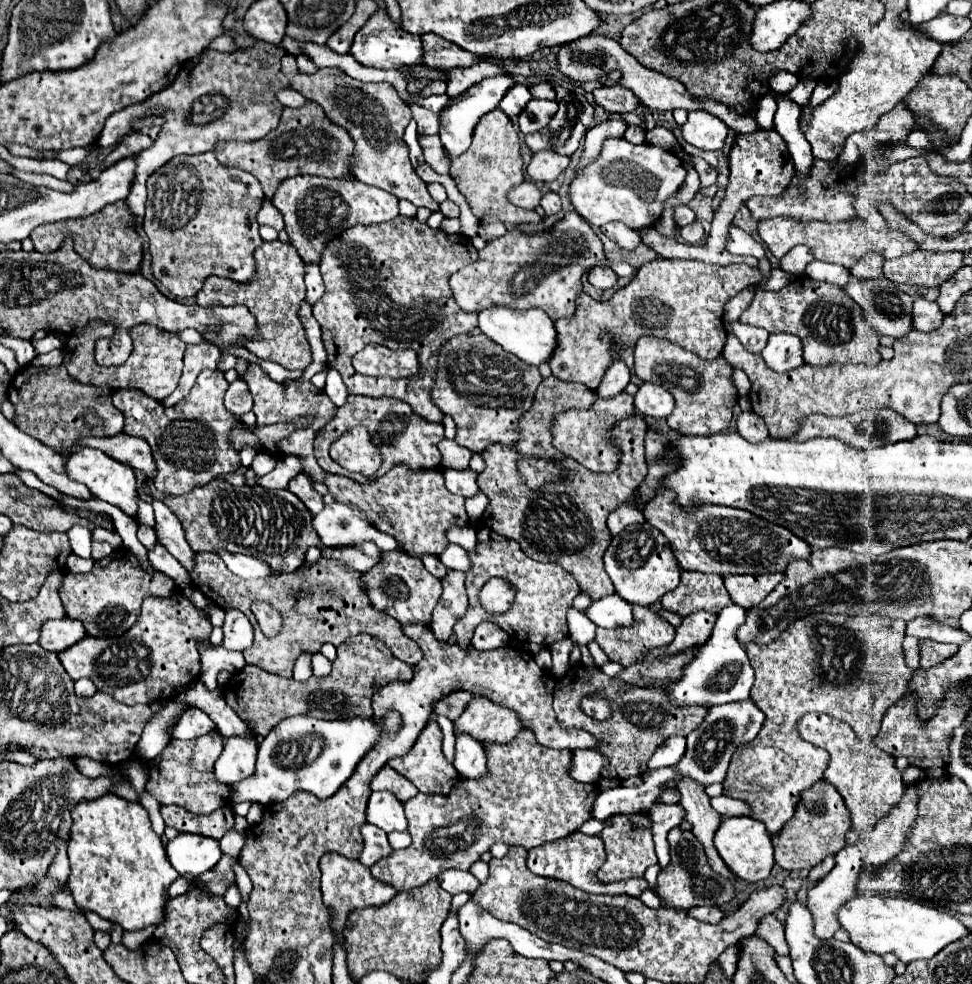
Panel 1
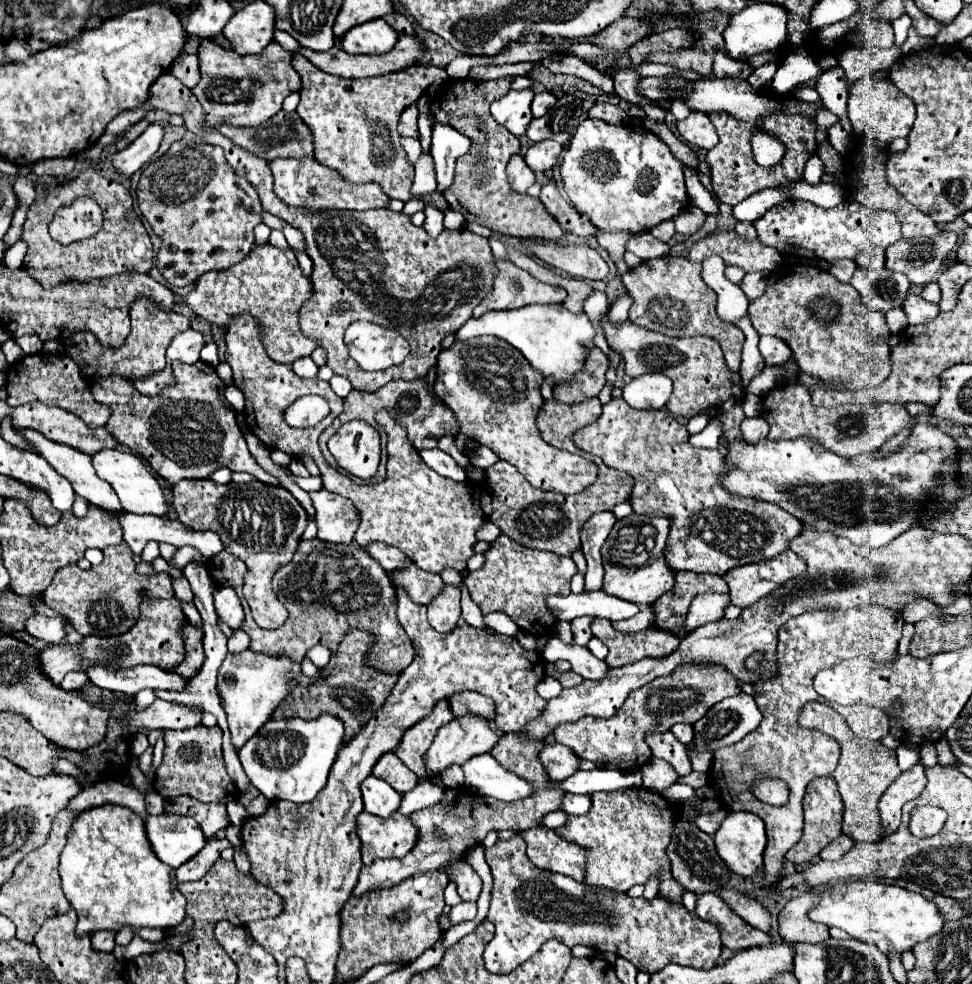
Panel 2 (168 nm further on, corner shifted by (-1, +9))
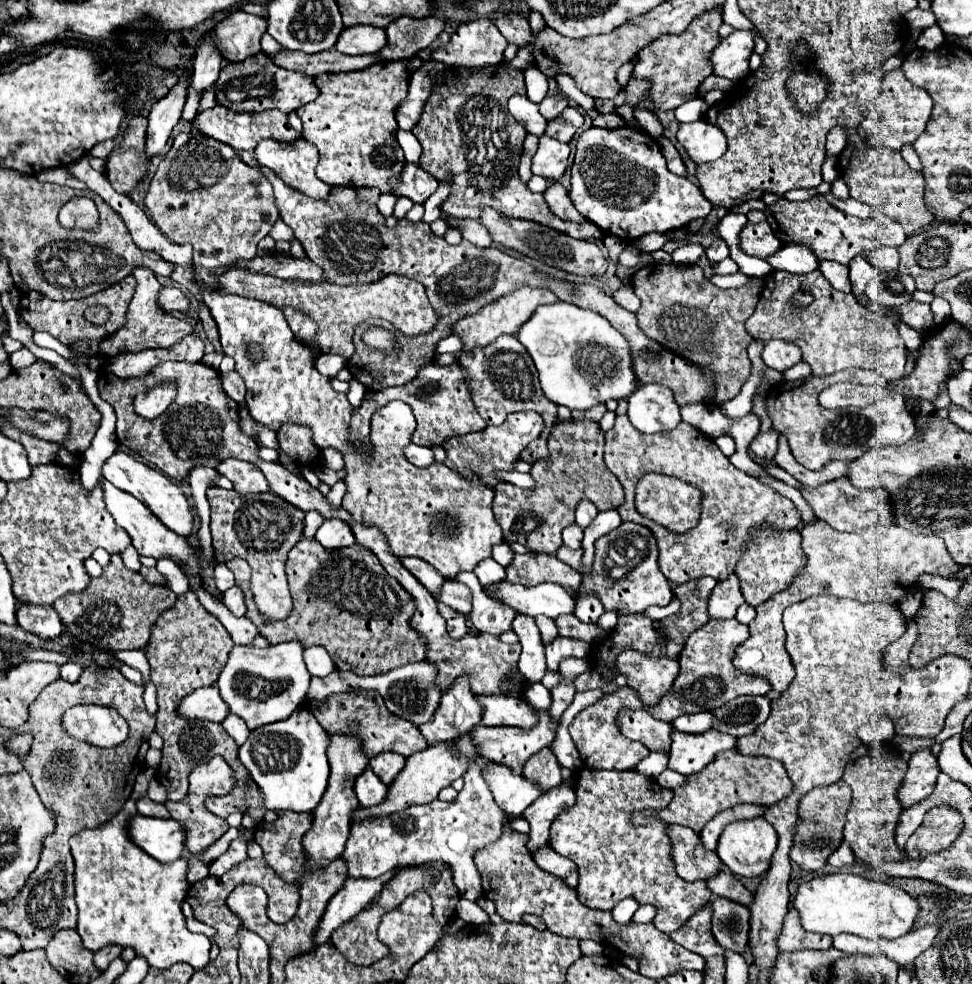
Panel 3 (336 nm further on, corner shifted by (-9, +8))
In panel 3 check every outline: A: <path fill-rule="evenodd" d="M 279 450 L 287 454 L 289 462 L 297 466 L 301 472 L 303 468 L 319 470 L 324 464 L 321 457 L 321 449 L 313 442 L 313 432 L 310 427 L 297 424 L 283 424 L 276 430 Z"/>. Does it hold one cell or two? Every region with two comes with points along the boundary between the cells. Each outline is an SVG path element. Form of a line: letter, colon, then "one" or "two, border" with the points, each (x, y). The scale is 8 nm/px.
A: one

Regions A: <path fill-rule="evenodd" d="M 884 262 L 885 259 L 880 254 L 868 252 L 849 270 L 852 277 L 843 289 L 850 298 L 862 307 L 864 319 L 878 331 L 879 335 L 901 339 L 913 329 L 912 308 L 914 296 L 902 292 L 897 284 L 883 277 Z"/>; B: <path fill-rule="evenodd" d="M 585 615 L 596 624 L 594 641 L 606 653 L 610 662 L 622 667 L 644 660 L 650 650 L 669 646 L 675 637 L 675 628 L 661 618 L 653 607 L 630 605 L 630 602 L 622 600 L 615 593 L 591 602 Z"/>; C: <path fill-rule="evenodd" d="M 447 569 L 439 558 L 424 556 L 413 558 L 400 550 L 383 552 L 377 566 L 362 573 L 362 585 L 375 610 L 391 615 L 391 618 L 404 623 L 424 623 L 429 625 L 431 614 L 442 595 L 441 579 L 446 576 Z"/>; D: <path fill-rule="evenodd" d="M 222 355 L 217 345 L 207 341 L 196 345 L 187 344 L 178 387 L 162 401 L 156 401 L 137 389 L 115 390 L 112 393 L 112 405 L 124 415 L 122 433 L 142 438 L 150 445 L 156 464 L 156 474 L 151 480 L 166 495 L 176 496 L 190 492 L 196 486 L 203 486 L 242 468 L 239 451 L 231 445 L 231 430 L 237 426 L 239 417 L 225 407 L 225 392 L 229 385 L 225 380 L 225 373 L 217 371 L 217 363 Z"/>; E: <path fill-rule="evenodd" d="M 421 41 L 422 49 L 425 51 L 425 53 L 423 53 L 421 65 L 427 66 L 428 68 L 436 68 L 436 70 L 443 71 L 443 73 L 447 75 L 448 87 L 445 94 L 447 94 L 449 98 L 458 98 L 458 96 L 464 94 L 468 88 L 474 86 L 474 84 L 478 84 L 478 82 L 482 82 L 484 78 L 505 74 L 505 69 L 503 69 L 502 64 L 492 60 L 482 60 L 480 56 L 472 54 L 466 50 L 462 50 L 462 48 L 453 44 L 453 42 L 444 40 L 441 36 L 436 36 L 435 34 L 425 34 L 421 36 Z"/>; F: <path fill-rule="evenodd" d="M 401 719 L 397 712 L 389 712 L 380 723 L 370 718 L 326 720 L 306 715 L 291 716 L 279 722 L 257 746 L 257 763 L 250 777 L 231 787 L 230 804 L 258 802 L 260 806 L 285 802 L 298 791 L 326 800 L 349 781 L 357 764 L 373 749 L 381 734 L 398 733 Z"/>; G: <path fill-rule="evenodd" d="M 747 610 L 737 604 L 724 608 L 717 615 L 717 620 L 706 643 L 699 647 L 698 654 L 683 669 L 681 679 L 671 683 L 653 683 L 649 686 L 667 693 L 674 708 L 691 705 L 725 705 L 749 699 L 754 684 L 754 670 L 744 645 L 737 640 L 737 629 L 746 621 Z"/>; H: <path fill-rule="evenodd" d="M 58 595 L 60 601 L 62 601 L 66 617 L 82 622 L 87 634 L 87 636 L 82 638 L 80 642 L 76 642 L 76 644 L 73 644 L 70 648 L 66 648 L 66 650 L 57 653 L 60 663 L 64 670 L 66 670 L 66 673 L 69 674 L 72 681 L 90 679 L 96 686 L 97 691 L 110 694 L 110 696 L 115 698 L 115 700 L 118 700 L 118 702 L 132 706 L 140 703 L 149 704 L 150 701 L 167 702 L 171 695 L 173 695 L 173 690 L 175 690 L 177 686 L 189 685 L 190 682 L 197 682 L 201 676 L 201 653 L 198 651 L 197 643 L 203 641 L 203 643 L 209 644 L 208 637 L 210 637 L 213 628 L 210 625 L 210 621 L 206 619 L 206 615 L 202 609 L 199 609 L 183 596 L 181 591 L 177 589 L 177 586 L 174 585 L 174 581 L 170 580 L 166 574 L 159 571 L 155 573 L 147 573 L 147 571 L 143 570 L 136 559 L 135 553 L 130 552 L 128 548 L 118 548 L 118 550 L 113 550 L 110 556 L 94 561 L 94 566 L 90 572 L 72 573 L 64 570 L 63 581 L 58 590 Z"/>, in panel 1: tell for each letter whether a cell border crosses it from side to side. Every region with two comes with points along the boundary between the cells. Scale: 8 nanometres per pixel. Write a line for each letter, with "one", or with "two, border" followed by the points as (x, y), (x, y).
A: two, border (852, 276), (860, 279), (882, 277)
B: two, border (633, 605), (633, 620), (630, 625), (614, 628), (597, 627)
C: two, border (421, 559), (422, 564), (434, 576), (440, 579)
D: two, border (216, 370), (205, 368), (197, 376), (187, 393), (173, 405), (164, 406), (158, 403)
E: two, border (481, 60), (469, 66), (450, 67), (443, 71)
F: one
G: one
H: two, border (176, 588), (167, 597), (147, 596), (141, 602), (135, 621), (120, 635), (87, 635)

